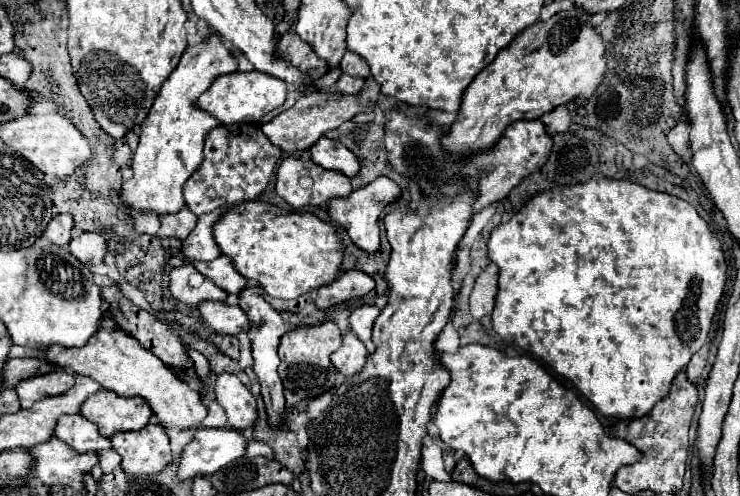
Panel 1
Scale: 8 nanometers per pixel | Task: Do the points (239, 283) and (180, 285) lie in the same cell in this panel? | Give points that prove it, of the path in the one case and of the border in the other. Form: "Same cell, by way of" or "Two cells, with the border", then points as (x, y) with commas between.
Two cells, with the border (183, 264), (194, 265), (199, 273), (208, 277), (229, 294)

